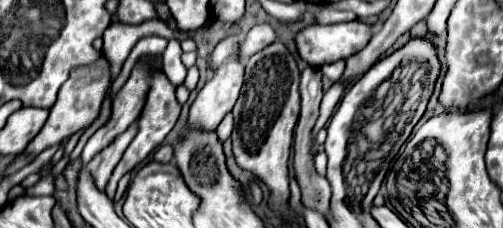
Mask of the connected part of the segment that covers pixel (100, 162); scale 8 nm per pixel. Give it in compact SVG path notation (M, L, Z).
M135 120L123 134L119 134L107 148L103 148L103 150L87 164L87 168L89 168L89 172L93 174L99 190L105 190L105 184L107 184L107 180L111 178L115 166L119 164L123 152L127 150L127 146L131 144L131 140L135 138L137 128L139 128L139 120Z

